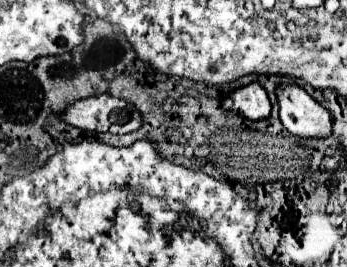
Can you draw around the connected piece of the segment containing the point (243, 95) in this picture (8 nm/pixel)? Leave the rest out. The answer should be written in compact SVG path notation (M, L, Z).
M253 82L245 88L235 90L231 96L227 96L223 100L223 108L231 110L235 114L241 114L243 118L247 118L251 122L267 120L271 114L271 102L259 82Z

